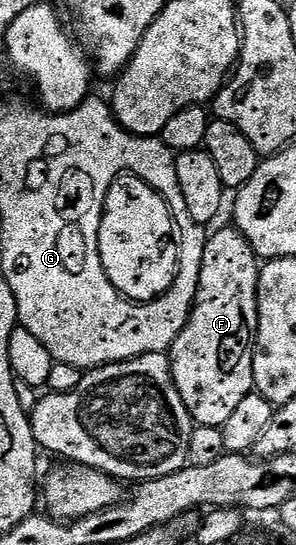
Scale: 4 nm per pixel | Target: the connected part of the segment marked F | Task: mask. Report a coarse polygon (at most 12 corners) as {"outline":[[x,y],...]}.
{"outline":[[244,233],[203,243],[172,375],[196,426],[253,393],[256,257]]}

